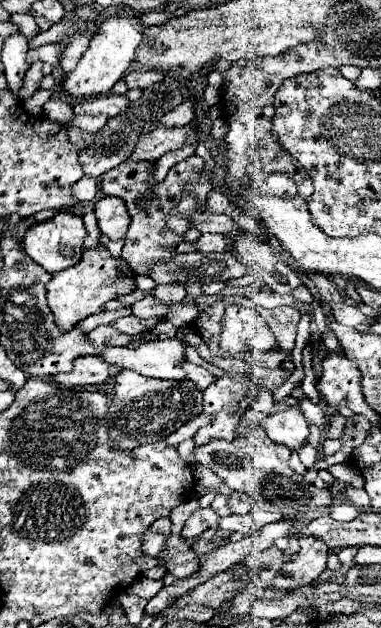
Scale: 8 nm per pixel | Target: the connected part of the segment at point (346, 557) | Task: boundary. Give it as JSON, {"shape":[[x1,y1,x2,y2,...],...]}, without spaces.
{"shape":[[344,548,344,550,340,550,340,552,338,552,338,558,340,558,340,562,342,562,342,570,338,570,338,572,326,570,324,576,322,576,322,580,328,580,330,576,344,576,344,574,348,572,348,568,354,566,354,556,356,556,357,549,358,548]]}

